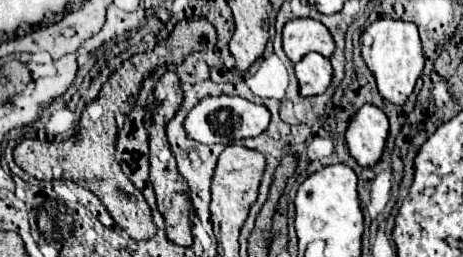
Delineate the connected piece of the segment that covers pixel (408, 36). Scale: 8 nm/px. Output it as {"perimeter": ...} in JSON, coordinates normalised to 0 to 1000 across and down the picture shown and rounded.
{"perimeter":[[[816,74],[780,136],[780,214],[795,268],[808,284],[816,354],[842,401],[868,409],[894,354],[898,307],[916,268],[916,206],[907,183],[903,113],[894,89],[868,74]]]}

